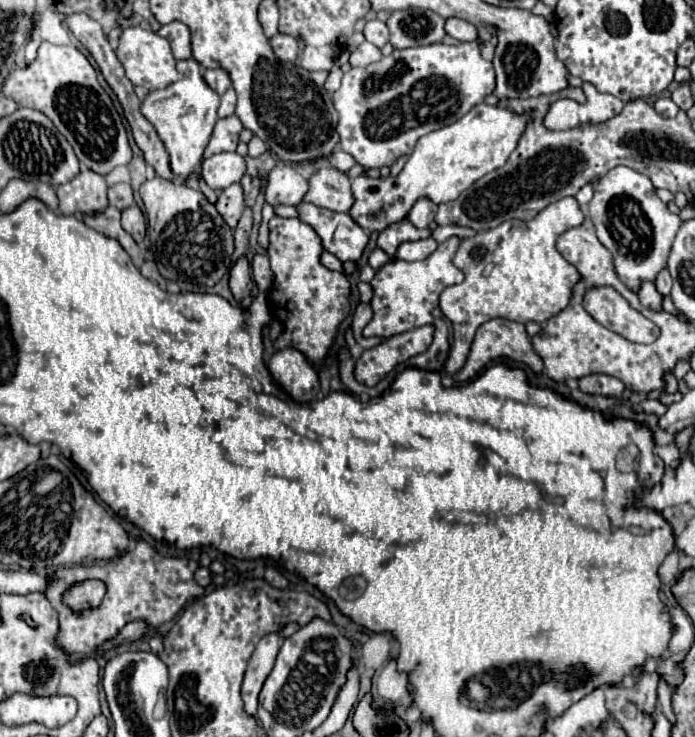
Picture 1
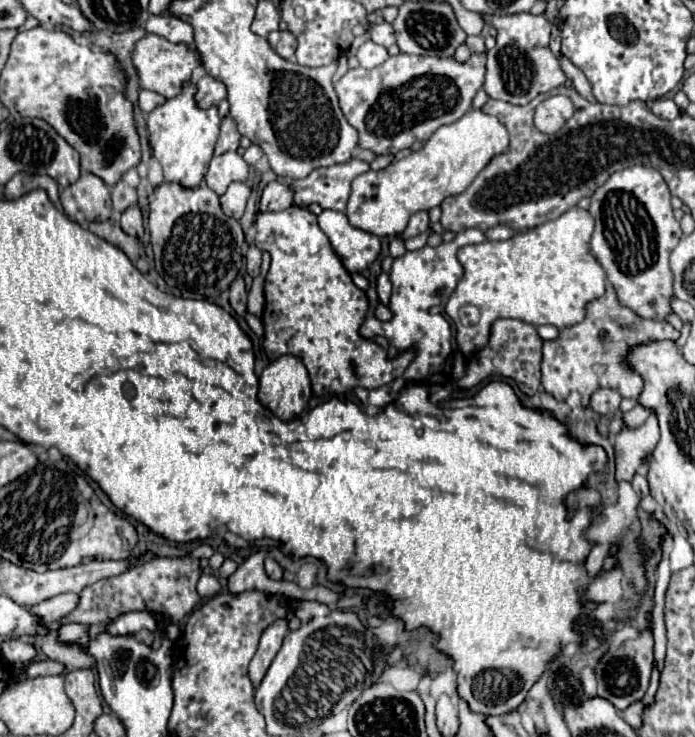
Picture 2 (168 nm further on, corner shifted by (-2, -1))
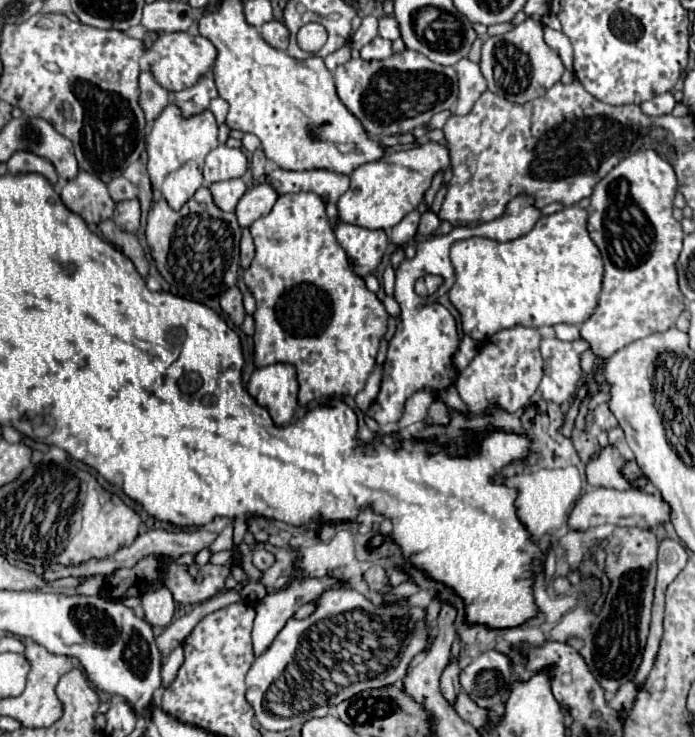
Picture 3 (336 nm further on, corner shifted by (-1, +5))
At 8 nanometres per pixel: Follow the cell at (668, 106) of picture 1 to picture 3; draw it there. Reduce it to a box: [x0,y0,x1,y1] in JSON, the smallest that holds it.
[640,92,676,116]

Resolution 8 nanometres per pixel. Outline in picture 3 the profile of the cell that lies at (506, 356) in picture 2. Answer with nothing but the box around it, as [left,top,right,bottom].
[456,326,544,412]

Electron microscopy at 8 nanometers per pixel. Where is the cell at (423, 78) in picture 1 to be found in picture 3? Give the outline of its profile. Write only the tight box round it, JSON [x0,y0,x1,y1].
[334,50,458,136]

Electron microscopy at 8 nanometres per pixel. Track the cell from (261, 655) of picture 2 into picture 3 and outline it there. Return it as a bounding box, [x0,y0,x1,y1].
[252,576,336,656]

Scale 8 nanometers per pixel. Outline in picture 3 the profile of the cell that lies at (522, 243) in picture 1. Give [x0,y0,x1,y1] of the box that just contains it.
[448,206,604,340]

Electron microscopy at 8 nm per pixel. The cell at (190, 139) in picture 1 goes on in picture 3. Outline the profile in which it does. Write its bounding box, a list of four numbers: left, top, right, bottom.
[146,102,218,210]

